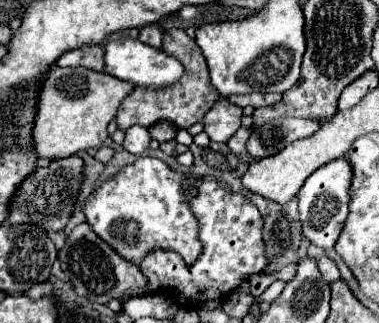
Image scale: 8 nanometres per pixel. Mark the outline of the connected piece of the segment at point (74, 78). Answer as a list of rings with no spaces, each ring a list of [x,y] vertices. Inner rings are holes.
[[[53,68],[43,84],[33,128],[39,158],[65,158],[81,150],[99,148],[107,140],[107,124],[115,118],[121,102],[133,92],[131,82],[121,82],[105,72],[87,68]]]

